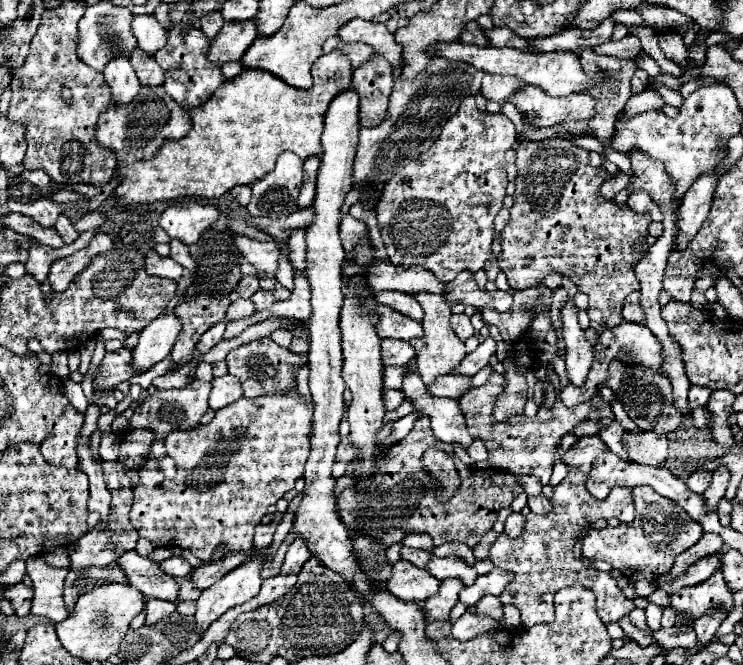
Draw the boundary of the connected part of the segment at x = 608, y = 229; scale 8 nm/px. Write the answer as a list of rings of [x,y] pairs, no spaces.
[[[546,138],[546,140],[524,140],[518,146],[518,178],[514,192],[514,206],[510,208],[510,220],[502,230],[502,252],[498,256],[500,270],[508,276],[508,282],[516,290],[524,290],[542,280],[550,272],[566,274],[572,282],[588,294],[590,306],[590,328],[604,332],[622,322],[622,304],[626,296],[638,290],[638,280],[634,276],[634,264],[638,262],[632,256],[632,244],[648,236],[650,216],[634,214],[628,208],[618,208],[612,200],[598,196],[600,184],[610,178],[610,174],[600,166],[592,168],[588,152],[574,146],[564,138]]]

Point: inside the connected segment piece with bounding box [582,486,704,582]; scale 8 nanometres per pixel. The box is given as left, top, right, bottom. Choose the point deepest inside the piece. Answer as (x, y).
(645, 548)

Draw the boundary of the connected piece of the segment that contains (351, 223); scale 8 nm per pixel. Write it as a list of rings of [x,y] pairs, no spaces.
[[[344,214],[342,216],[342,222],[340,222],[340,240],[342,240],[344,250],[350,252],[356,246],[356,242],[360,238],[364,238],[364,236],[368,236],[366,224],[362,220],[352,218],[350,214]]]

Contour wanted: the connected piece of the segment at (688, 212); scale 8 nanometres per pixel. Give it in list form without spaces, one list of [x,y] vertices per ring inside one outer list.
[[[712,168],[712,172],[704,172],[704,176],[700,176],[700,180],[696,180],[696,184],[692,184],[692,188],[688,188],[688,192],[684,194],[678,212],[678,248],[684,248],[696,236],[702,222],[708,218],[718,180],[720,176],[716,174],[716,168]]]

